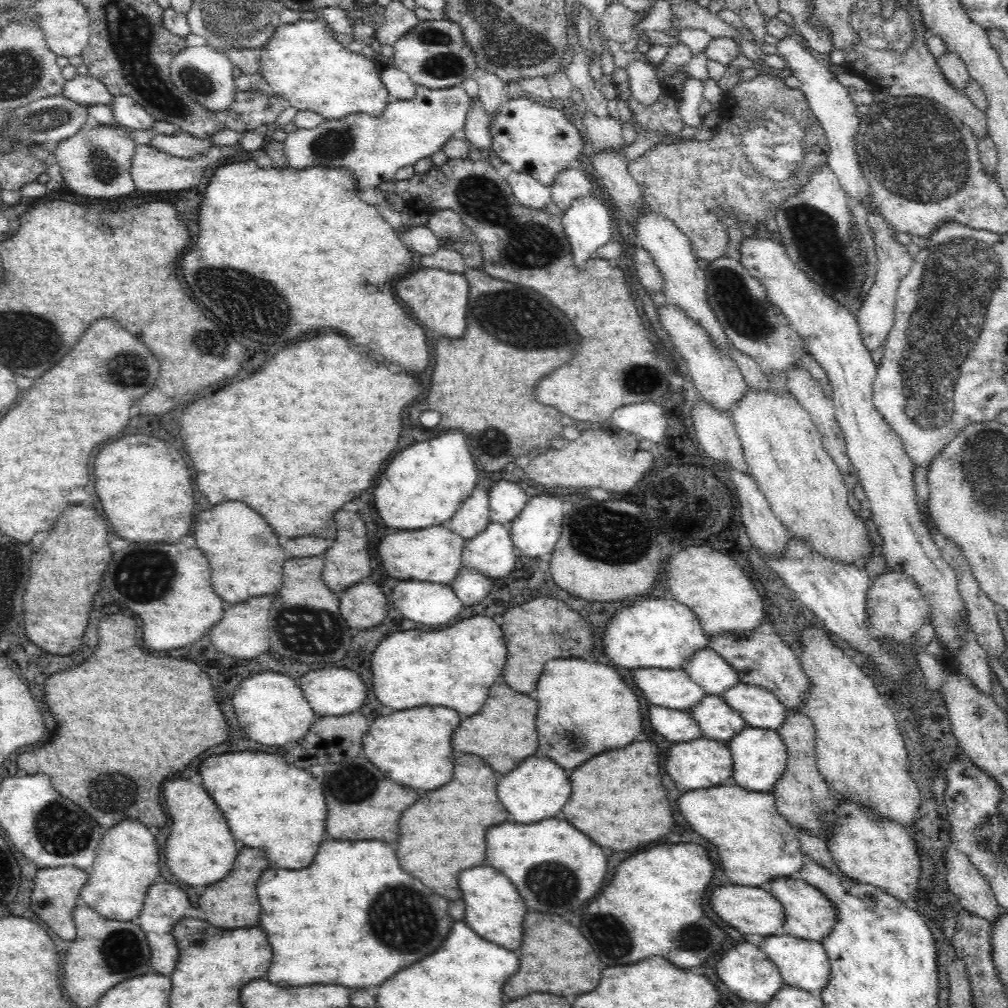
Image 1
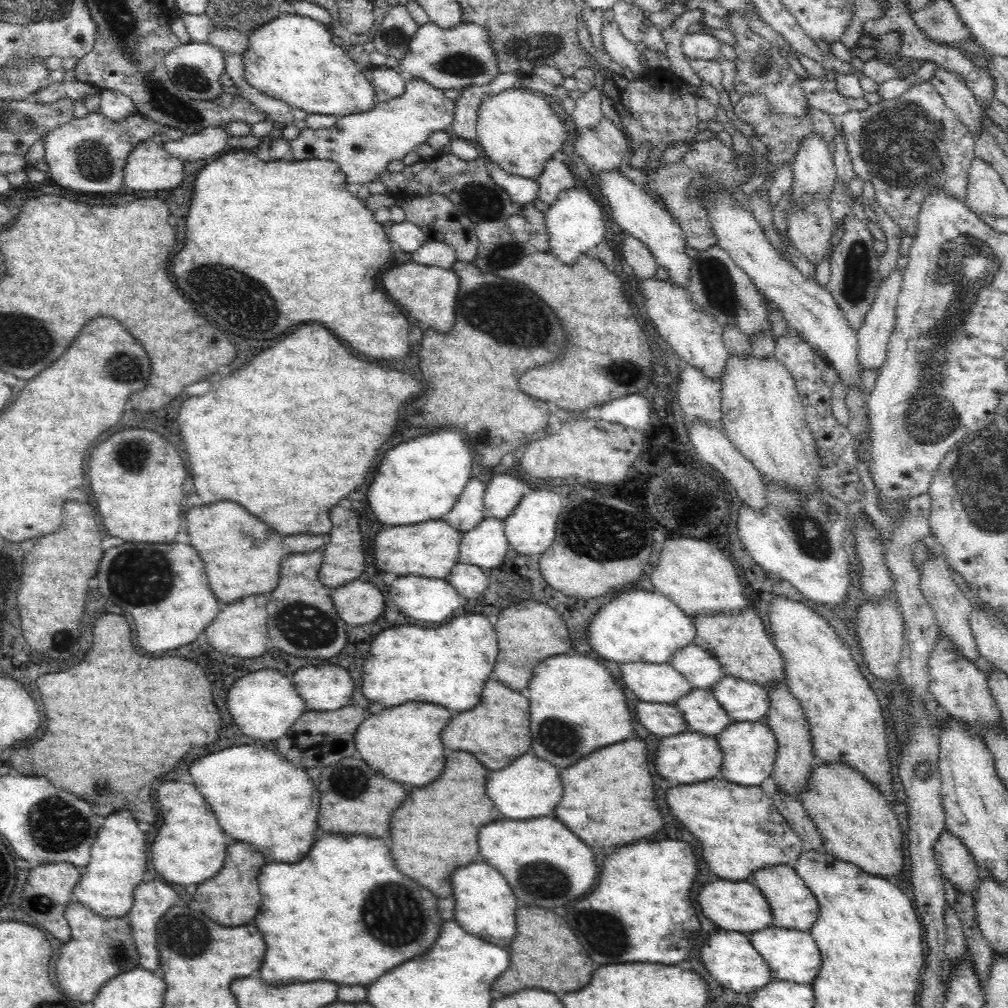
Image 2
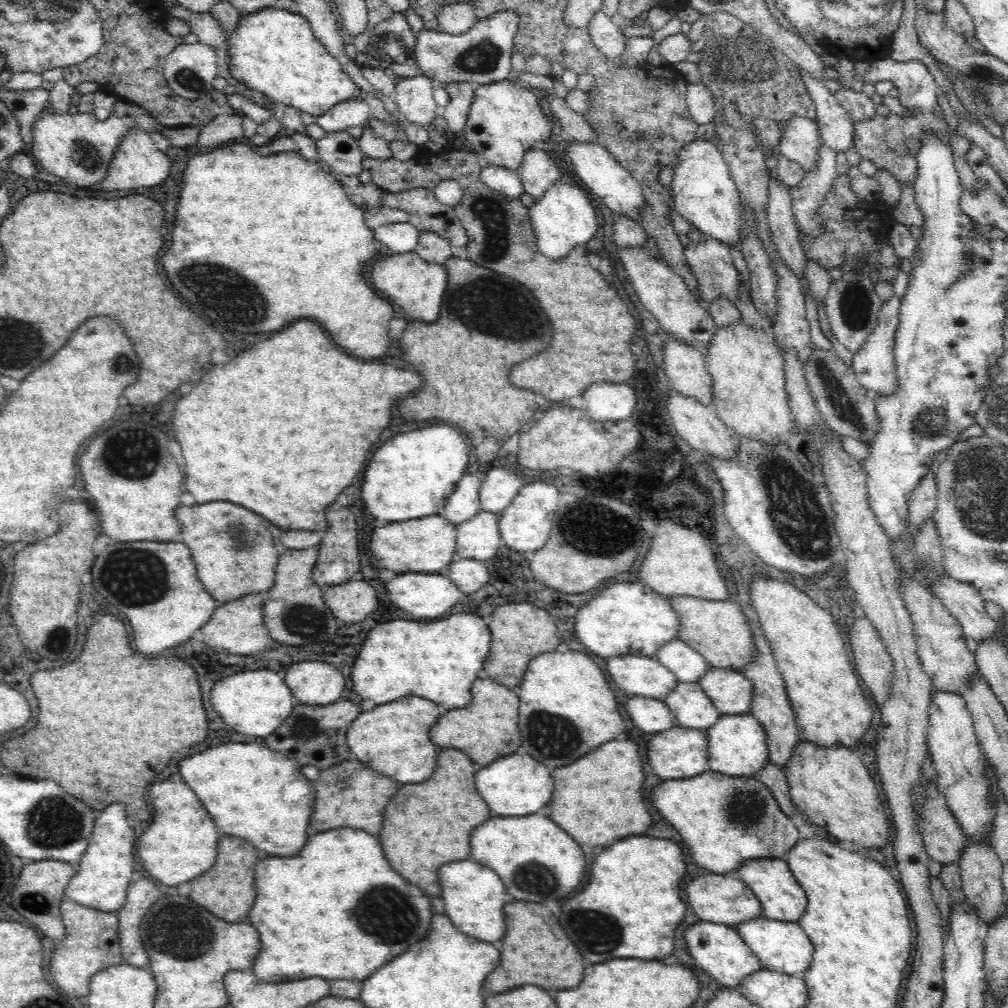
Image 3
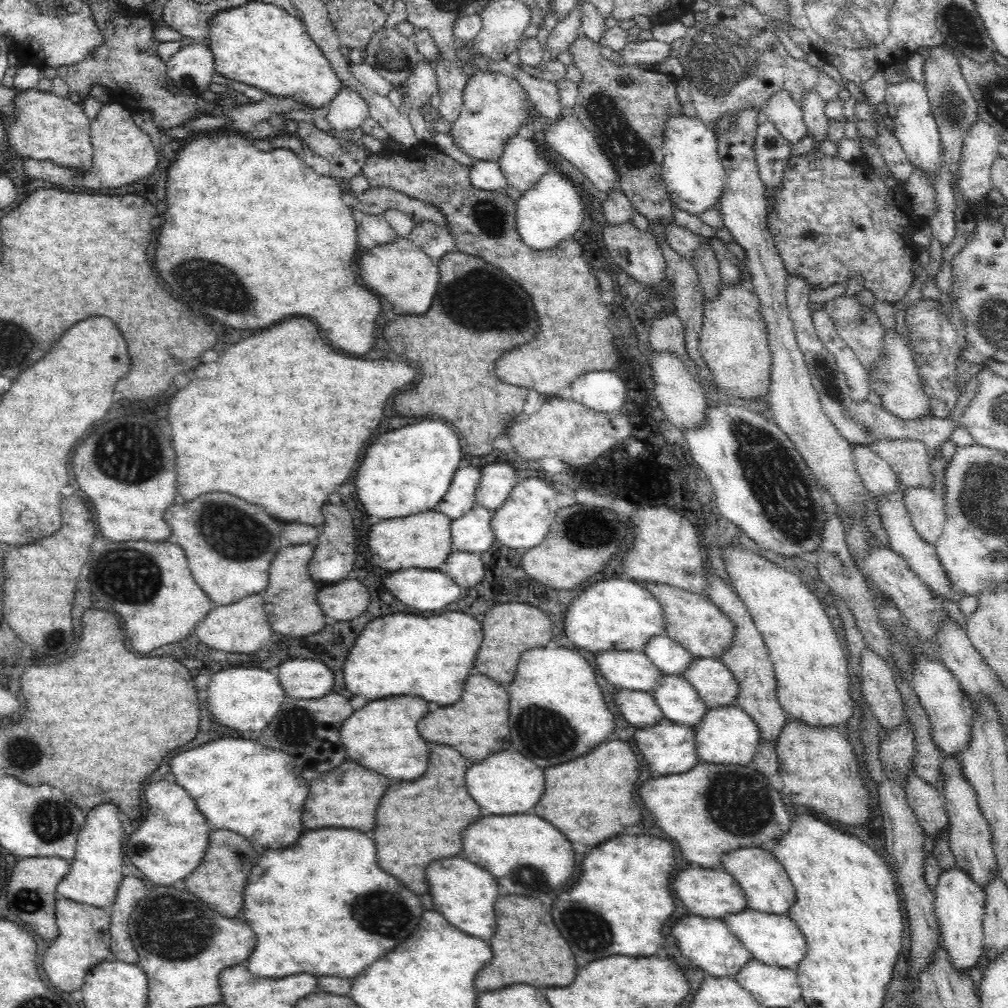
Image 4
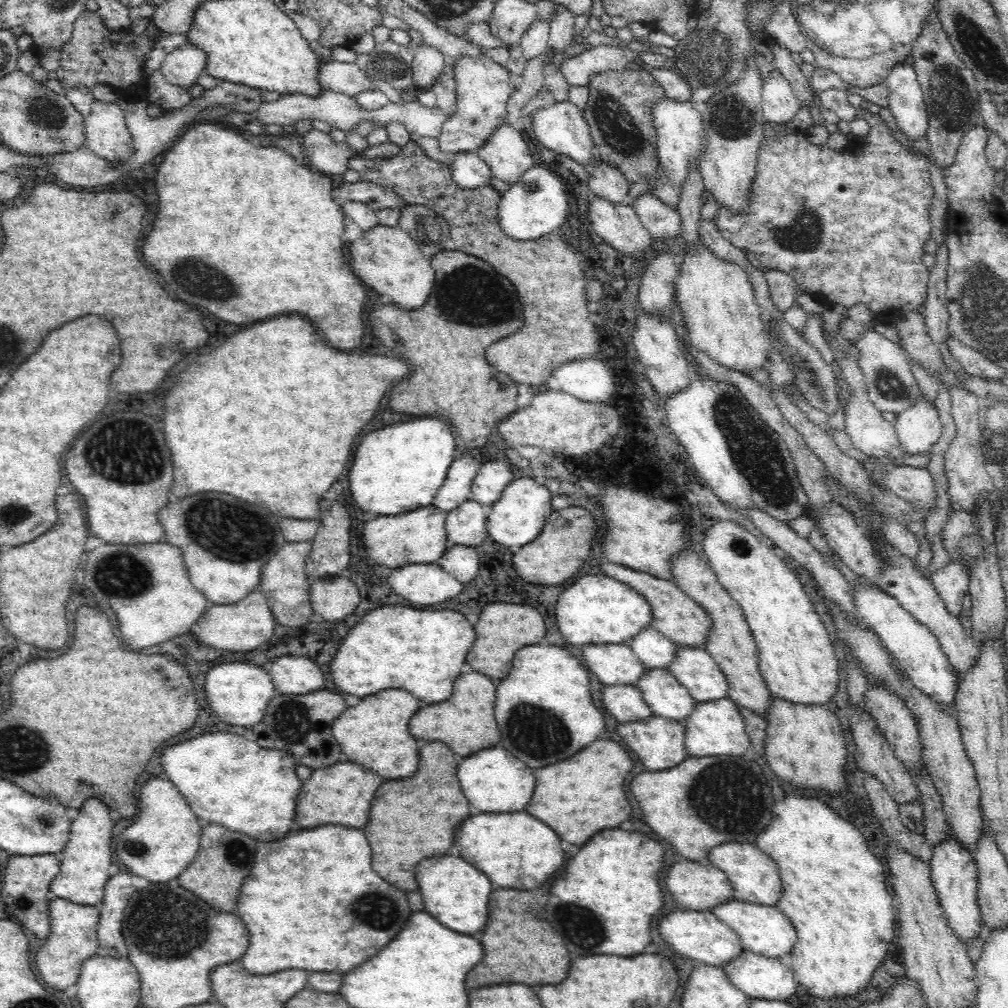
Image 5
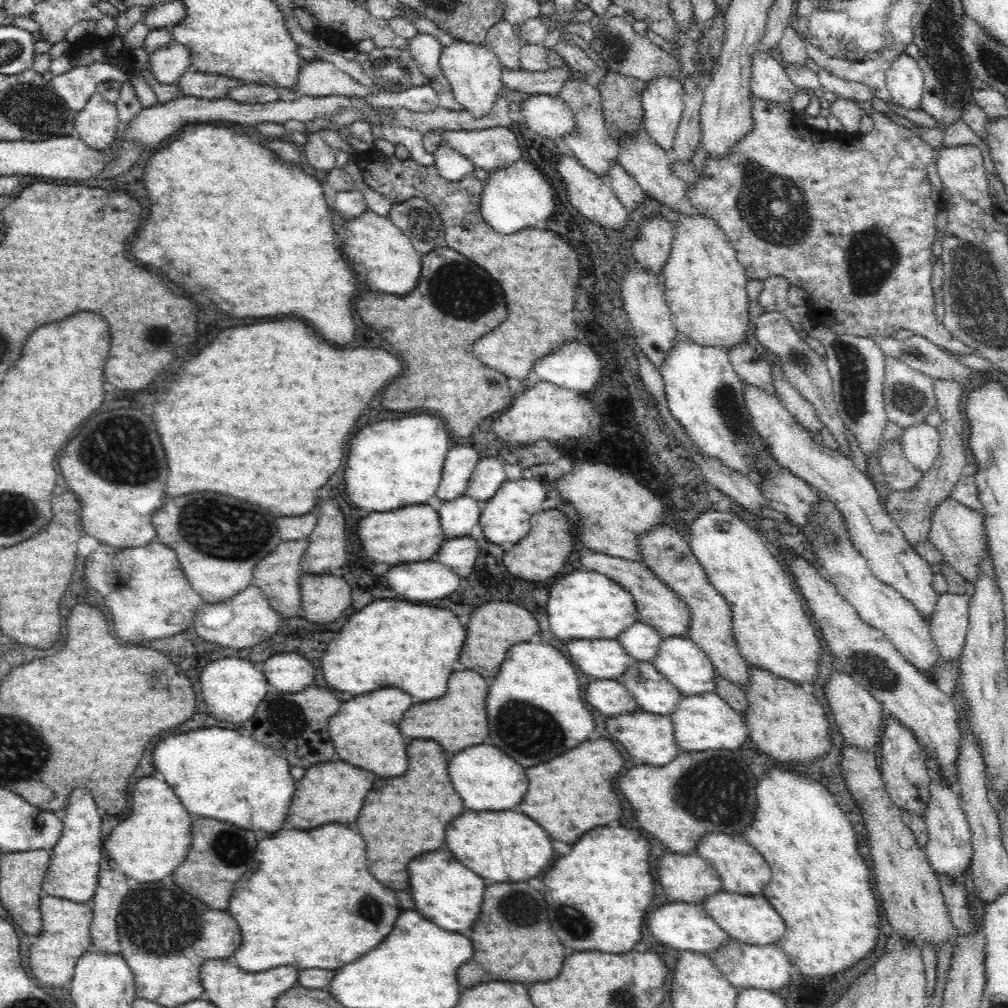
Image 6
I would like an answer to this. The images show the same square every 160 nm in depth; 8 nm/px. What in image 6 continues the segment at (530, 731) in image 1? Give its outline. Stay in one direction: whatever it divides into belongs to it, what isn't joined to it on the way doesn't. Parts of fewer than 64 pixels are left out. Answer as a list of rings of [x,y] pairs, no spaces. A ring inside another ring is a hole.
[[[472,670],[454,672],[448,678],[448,690],[442,698],[434,702],[422,702],[406,710],[400,730],[408,738],[430,738],[438,740],[440,746],[448,752],[460,752],[468,746],[482,744],[482,740],[488,736],[488,722],[486,722],[486,700],[488,684],[484,678]]]

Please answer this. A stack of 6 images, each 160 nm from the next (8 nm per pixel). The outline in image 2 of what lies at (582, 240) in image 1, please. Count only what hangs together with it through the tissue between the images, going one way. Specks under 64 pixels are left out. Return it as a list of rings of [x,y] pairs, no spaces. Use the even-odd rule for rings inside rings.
[[[575,187],[560,190],[554,204],[550,204],[544,214],[549,246],[562,264],[574,264],[578,256],[582,256],[588,248],[602,242],[604,234],[606,234],[602,209],[592,200],[590,194]]]

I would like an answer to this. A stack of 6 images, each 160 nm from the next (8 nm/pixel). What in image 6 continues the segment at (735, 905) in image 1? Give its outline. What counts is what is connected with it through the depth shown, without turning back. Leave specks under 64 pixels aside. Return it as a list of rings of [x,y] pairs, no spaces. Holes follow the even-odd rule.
[[[695,853],[658,858],[658,882],[670,900],[702,902],[721,890],[718,871]]]

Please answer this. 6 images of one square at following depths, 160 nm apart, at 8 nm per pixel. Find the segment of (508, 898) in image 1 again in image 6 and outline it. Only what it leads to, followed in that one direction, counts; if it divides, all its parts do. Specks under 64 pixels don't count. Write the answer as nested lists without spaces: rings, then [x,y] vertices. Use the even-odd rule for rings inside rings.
[[[430,852],[420,858],[414,858],[408,864],[408,876],[414,901],[413,910],[418,914],[430,918],[430,922],[450,932],[462,932],[474,924],[480,912],[484,882],[472,870],[462,866],[450,852]]]

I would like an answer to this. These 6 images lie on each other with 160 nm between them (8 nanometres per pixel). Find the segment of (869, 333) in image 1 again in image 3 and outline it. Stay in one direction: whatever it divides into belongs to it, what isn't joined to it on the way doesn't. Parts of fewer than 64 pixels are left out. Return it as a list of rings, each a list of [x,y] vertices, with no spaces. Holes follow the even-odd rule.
[[[894,295],[890,301],[881,306],[878,313],[878,322],[875,329],[870,333],[866,342],[861,346],[862,350],[853,356],[853,365],[858,383],[866,390],[871,390],[880,395],[891,395],[899,386],[895,374],[894,335],[896,334],[900,319],[900,299]]]

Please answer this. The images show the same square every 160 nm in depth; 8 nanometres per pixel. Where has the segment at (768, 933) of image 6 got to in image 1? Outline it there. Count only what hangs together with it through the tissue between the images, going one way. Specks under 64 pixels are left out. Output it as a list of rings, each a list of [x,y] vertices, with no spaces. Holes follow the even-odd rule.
[[[779,933],[764,938],[764,942],[760,942],[758,947],[778,967],[782,982],[788,987],[795,987],[819,995],[829,982],[829,958],[826,956],[826,951],[820,942],[807,941],[803,938]]]

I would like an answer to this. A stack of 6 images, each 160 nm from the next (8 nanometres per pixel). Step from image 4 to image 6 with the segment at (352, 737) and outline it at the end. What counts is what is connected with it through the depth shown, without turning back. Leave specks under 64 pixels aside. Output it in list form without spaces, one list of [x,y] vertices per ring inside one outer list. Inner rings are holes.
[[[382,688],[354,696],[330,718],[330,738],[338,756],[352,766],[372,770],[378,776],[402,776],[406,772],[406,742],[398,730],[400,718],[412,706],[412,698],[398,688]]]

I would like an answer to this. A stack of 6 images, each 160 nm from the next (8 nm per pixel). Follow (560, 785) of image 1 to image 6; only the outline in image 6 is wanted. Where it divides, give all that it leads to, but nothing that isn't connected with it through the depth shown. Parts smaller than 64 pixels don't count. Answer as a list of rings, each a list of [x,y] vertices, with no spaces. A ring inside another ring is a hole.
[[[472,746],[462,752],[458,752],[448,762],[448,774],[452,780],[454,790],[458,790],[458,796],[464,802],[464,808],[468,810],[510,810],[516,806],[528,786],[526,770],[514,762],[510,756],[506,756],[502,750],[494,746]]]

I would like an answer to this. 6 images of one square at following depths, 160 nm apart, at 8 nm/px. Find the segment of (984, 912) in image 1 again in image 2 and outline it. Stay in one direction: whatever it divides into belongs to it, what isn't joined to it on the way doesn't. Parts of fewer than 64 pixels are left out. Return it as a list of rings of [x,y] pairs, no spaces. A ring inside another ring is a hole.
[[[945,828],[934,844],[933,854],[943,877],[954,885],[955,890],[973,896],[981,874],[962,841]]]

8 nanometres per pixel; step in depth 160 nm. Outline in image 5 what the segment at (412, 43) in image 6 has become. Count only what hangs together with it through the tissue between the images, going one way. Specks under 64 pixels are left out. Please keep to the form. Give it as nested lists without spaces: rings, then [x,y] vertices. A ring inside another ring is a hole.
[[[425,44],[418,46],[411,63],[414,89],[430,89],[444,65],[443,54],[440,51]]]

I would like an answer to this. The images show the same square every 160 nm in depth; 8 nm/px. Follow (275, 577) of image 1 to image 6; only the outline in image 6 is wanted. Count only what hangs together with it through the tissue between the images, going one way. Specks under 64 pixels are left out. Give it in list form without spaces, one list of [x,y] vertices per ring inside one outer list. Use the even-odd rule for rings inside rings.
[[[196,492],[165,502],[151,522],[160,538],[157,541],[176,550],[187,581],[210,604],[228,600],[252,585],[254,566],[282,542],[272,514],[216,492]]]

